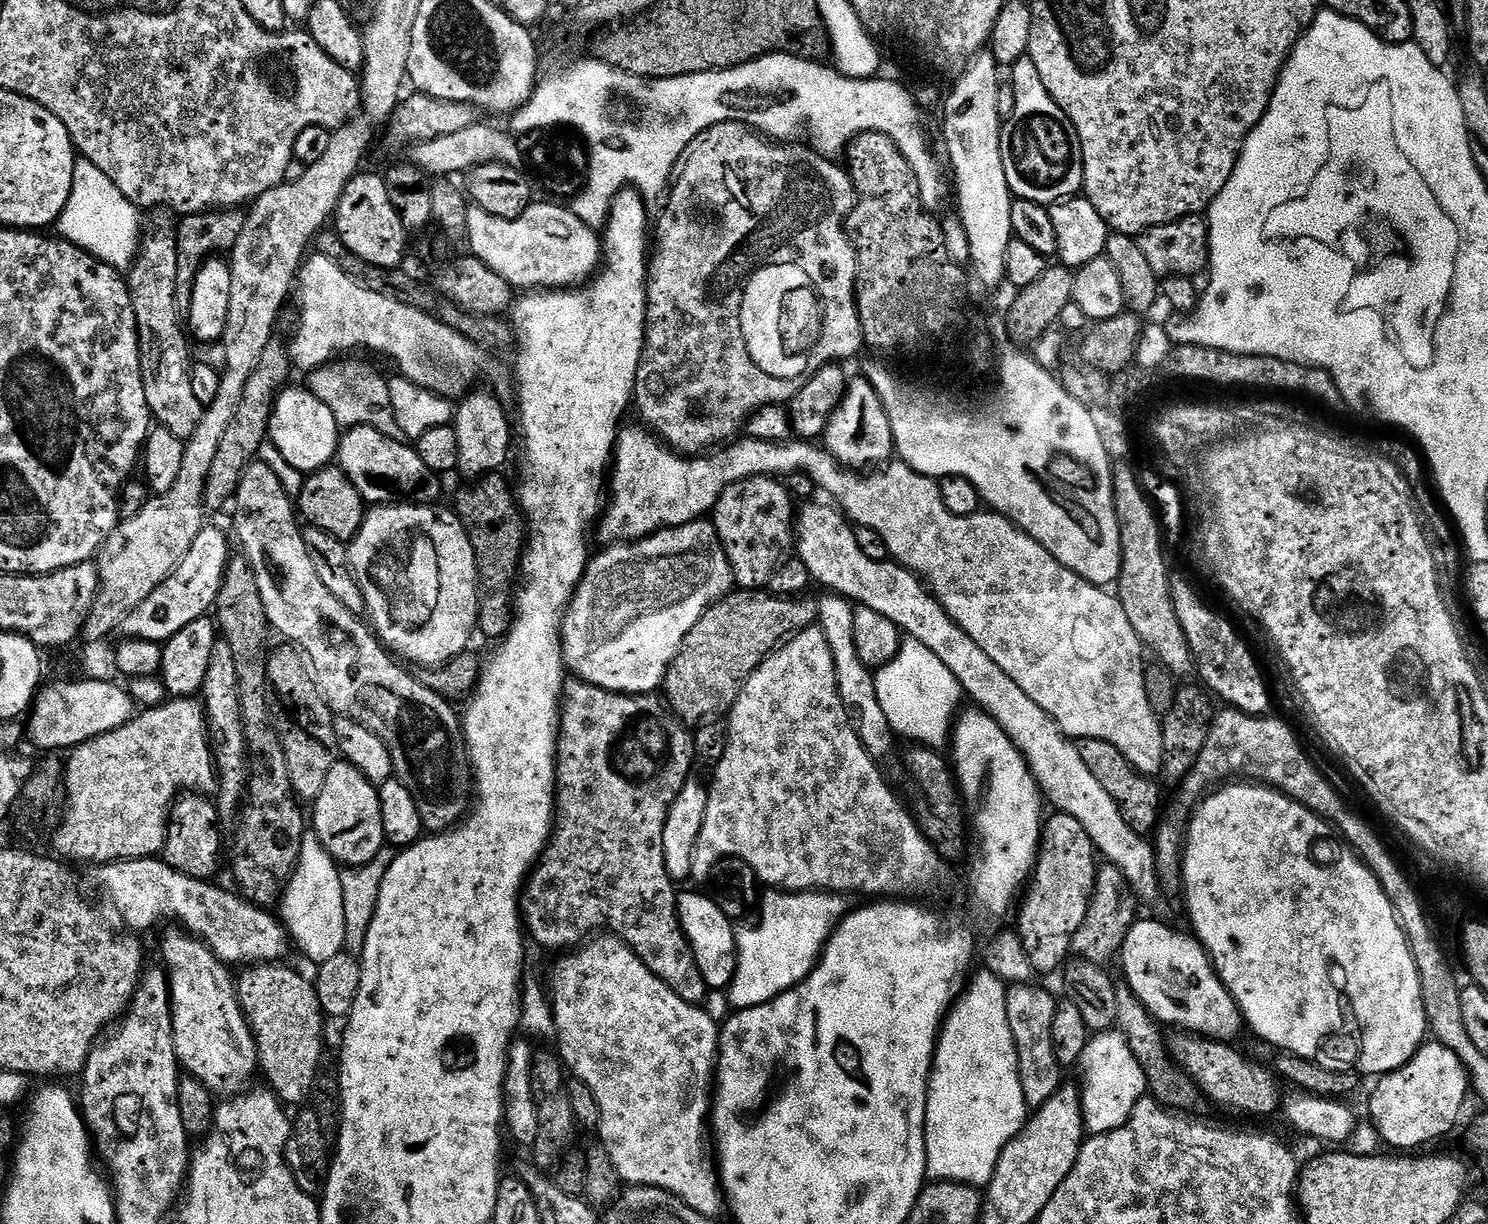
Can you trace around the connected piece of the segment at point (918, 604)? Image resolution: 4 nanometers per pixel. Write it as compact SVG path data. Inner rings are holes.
M808 504L796 520L796 552L815 583L820 582L828 587L825 589L888 618L948 616L939 600L915 573L893 560L870 560L853 532L853 525L839 509L831 506Z

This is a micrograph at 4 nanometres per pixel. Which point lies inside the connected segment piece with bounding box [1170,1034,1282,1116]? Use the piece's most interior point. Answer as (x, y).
(1221, 1072)

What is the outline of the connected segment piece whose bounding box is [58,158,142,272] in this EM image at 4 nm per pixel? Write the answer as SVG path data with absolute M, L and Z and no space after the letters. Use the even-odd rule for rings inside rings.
M79 159L71 184L71 196L58 221L59 235L115 270L127 271L137 257L142 230L134 224L134 216L124 206L124 197L98 166L89 160Z

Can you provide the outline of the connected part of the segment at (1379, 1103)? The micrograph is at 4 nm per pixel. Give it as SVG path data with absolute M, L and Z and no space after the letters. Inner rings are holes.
M1430 1040L1422 1044L1419 1051L1416 1052L1415 1058L1413 1058L1409 1063L1404 1064L1403 1067L1397 1071L1390 1072L1387 1074L1387 1076L1381 1077L1375 1084L1377 1084L1377 1086L1370 1098L1370 1116L1374 1120L1374 1124L1383 1140L1394 1147L1391 1149L1402 1152L1421 1149L1418 1147L1446 1135L1457 1122L1462 1112L1466 1096L1467 1094L1470 1094L1470 1077L1463 1061L1461 1061L1459 1056L1457 1056L1452 1049L1446 1047L1444 1044L1441 1044L1436 1040Z

